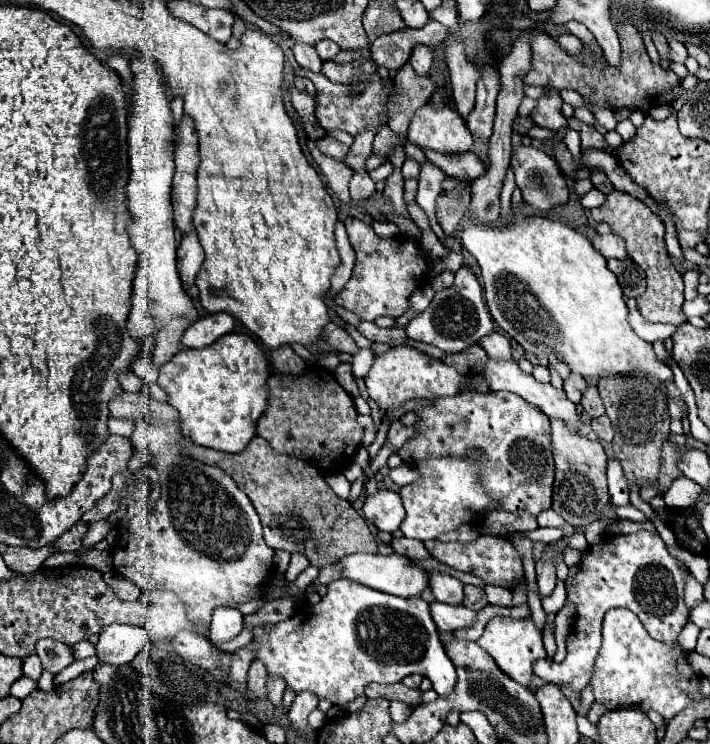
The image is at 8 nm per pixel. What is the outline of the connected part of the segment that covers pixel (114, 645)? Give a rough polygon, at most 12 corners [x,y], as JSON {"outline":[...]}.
{"outline":[[112,623],[100,633],[102,663],[130,663],[146,643],[142,627]]}

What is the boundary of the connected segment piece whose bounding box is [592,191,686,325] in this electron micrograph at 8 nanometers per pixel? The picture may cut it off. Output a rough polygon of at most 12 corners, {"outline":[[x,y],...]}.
{"outline":[[620,191],[592,209],[646,271],[646,321],[680,325],[684,285],[662,219]]}

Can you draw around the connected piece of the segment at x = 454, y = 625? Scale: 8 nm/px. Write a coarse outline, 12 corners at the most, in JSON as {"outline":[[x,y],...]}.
{"outline":[[430,605],[440,631],[472,627],[478,613],[464,605]]}

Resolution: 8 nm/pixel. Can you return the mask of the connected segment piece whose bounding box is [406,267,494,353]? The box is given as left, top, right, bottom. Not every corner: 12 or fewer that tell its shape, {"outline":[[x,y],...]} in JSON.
{"outline":[[472,269],[406,325],[410,339],[460,353],[494,333]]}

